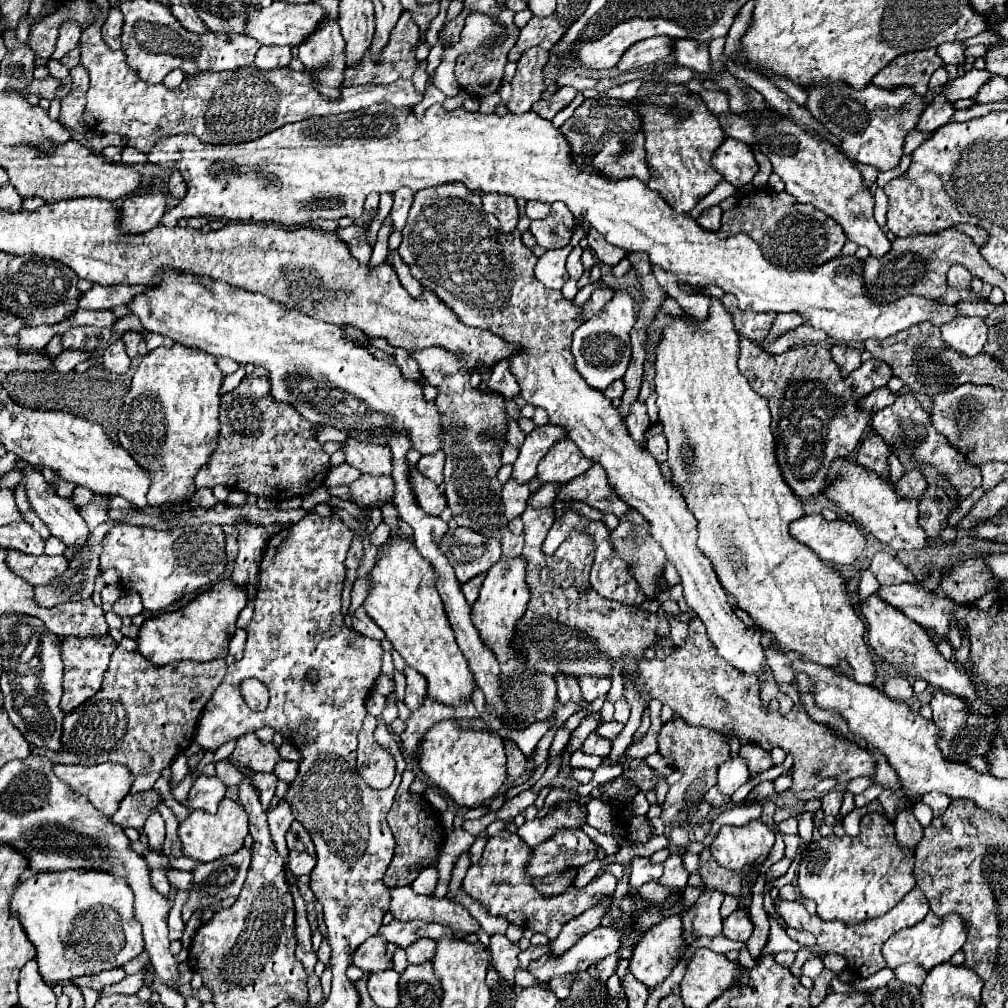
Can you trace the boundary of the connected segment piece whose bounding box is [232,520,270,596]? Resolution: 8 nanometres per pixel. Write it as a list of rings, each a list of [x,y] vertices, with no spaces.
[[[238,520],[236,528],[240,530],[240,534],[238,534],[240,550],[236,556],[234,570],[232,570],[232,580],[236,584],[246,584],[248,596],[252,596],[256,574],[260,570],[262,552],[264,552],[264,546],[268,544],[270,534],[266,532],[266,526],[252,524],[248,520]]]

